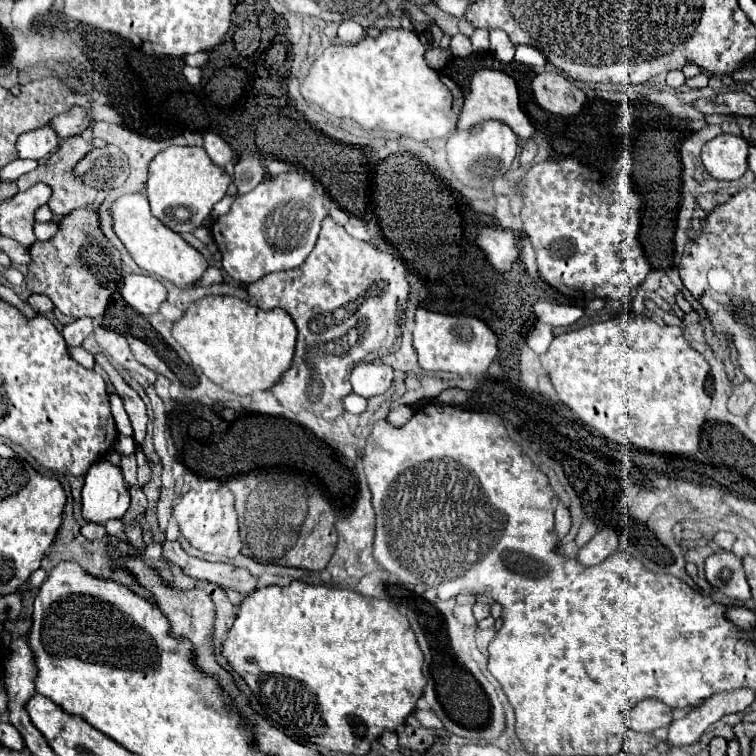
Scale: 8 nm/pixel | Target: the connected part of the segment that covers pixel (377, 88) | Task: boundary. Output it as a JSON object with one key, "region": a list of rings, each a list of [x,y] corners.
{"region":[[[387,28],[381,32],[379,38],[367,36],[357,44],[329,46],[309,70],[309,76],[301,84],[301,94],[305,100],[319,106],[321,110],[337,118],[355,120],[363,128],[379,128],[385,132],[397,132],[423,142],[433,138],[445,138],[447,134],[455,130],[457,116],[463,102],[463,92],[451,78],[429,68],[423,54],[425,54],[425,46],[421,44],[419,36],[415,32],[401,30],[401,28],[399,30]]]}

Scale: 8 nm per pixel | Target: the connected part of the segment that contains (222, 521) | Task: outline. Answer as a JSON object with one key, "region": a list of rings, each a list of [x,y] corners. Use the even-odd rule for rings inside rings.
{"region":[[[203,480],[199,492],[187,492],[175,502],[173,518],[179,524],[181,534],[191,542],[193,548],[201,552],[221,554],[227,558],[235,558],[241,550],[241,538],[239,538],[239,526],[237,526],[237,512],[233,506],[233,494],[224,485],[216,480]]]}

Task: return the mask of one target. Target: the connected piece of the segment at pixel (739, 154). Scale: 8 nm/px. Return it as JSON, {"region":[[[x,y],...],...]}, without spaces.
{"region":[[[721,134],[703,146],[701,160],[713,178],[739,180],[747,172],[747,140]]]}

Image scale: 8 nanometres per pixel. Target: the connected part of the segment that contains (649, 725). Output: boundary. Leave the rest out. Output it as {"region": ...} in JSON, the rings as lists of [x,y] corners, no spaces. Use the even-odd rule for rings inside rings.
{"region":[[[641,700],[629,712],[629,728],[633,732],[653,732],[671,724],[671,708],[659,700]]]}

